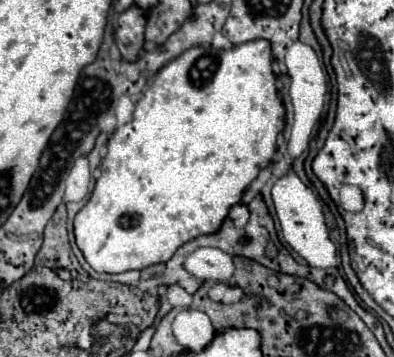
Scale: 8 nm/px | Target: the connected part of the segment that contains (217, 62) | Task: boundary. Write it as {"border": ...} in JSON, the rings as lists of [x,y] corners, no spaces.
{"border":[[[250,40],[230,50],[194,46],[168,62],[136,102],[134,118],[120,126],[100,164],[102,176],[88,204],[74,218],[76,244],[96,272],[142,270],[168,262],[174,252],[204,234],[216,234],[232,206],[240,204],[246,188],[276,154],[276,138],[284,130],[286,108],[272,72],[268,40]]]}

